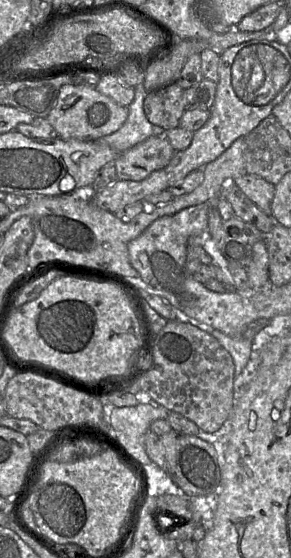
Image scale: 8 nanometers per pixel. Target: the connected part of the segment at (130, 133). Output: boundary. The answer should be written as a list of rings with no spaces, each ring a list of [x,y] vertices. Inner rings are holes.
[[[139,84],[135,88],[135,97],[132,103],[128,106],[128,117],[125,123],[114,133],[106,135],[99,140],[94,141],[102,141],[106,145],[108,145],[111,149],[113,149],[117,154],[120,154],[127,149],[133,147],[134,145],[144,141],[145,139],[154,136],[154,135],[166,135],[166,130],[162,127],[151,123],[144,112],[144,99],[148,93],[144,84]]]

